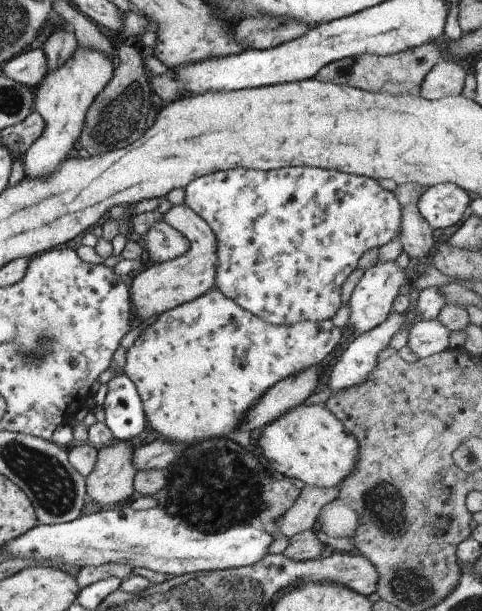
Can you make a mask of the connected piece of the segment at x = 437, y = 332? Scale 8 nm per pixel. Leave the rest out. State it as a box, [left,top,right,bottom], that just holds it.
[407,319,451,359]

